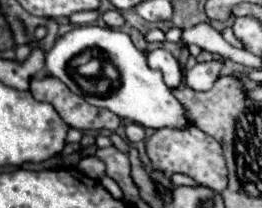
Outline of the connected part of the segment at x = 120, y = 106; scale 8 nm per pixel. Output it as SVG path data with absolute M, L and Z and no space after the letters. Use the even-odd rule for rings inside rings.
M75 26L73 30L69 30L67 34L57 38L55 46L47 54L45 68L49 74L53 74L65 86L69 86L69 90L73 90L77 96L85 98L93 106L111 110L113 114L117 114L123 120L131 120L135 124L141 124L141 126L153 128L153 130L157 130L161 126L189 126L189 120L185 118L181 104L177 102L177 98L173 98L171 90L165 86L161 74L149 70L149 66L145 62L145 54L133 46L129 34L125 34L123 30L99 28L99 26ZM93 48L97 52L105 52L109 62L119 72L119 84L115 88L111 88L107 94L87 94L81 88L81 76L77 72L79 58L87 50L93 50Z

